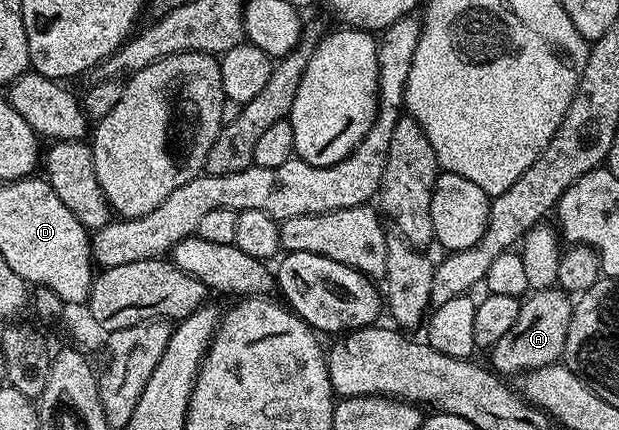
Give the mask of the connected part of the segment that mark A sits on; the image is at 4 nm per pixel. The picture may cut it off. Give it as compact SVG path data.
M557 286L527 294L520 313L516 313L512 329L504 333L494 347L489 348L489 366L499 376L508 377L506 375L517 376L559 362L564 353L564 341L568 337L568 325L573 312L571 296Z

